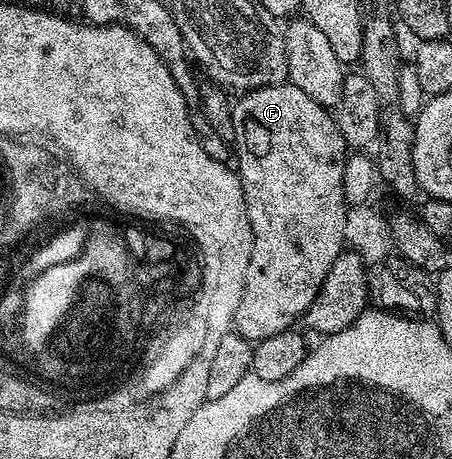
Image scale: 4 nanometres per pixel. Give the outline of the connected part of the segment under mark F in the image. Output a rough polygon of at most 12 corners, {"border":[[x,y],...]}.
{"border":[[289,82],[239,95],[233,331],[303,319],[347,243],[348,149]]}

